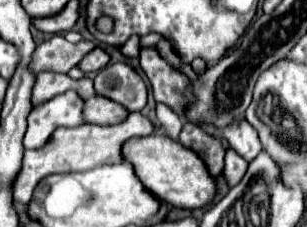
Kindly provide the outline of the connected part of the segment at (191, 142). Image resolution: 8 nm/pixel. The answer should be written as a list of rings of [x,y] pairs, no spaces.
[[[185,124],[179,136],[179,142],[191,150],[195,150],[205,164],[209,166],[209,172],[213,176],[219,176],[223,170],[223,158],[225,158],[225,148],[221,148],[221,140],[213,140],[207,132],[203,132],[197,126]]]

